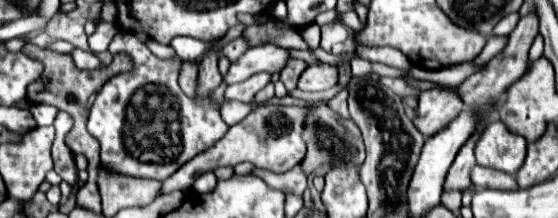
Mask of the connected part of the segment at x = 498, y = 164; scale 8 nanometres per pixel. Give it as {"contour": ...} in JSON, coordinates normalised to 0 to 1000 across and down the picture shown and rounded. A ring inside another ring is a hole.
{"contour":[[[894,550],[873,569],[862,606],[851,661],[851,725],[858,761],[923,798],[941,734],[941,679],[944,642],[930,615],[916,615],[916,596]]]}

